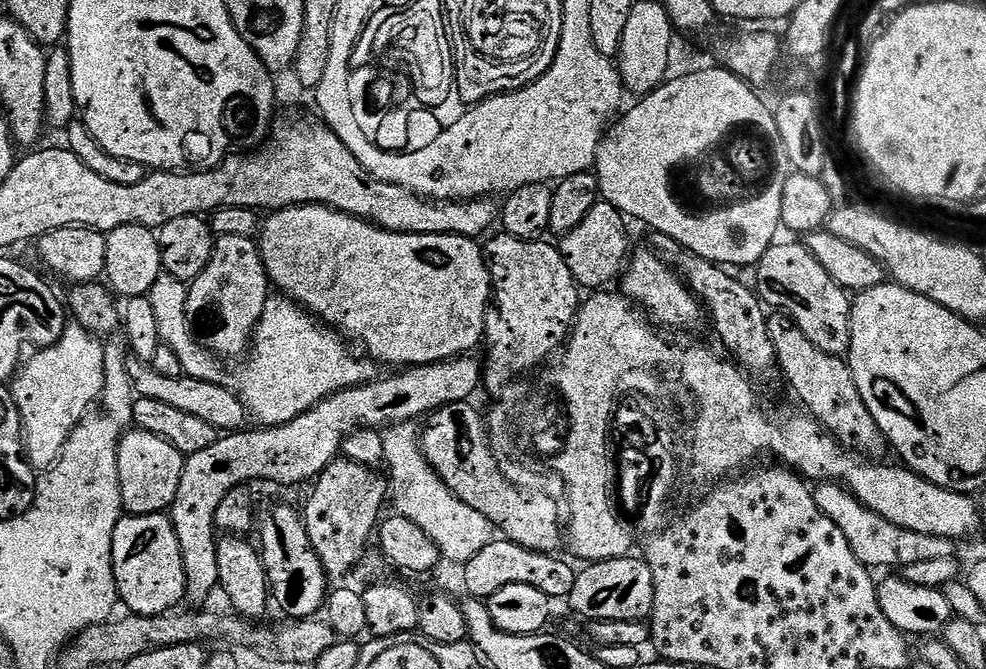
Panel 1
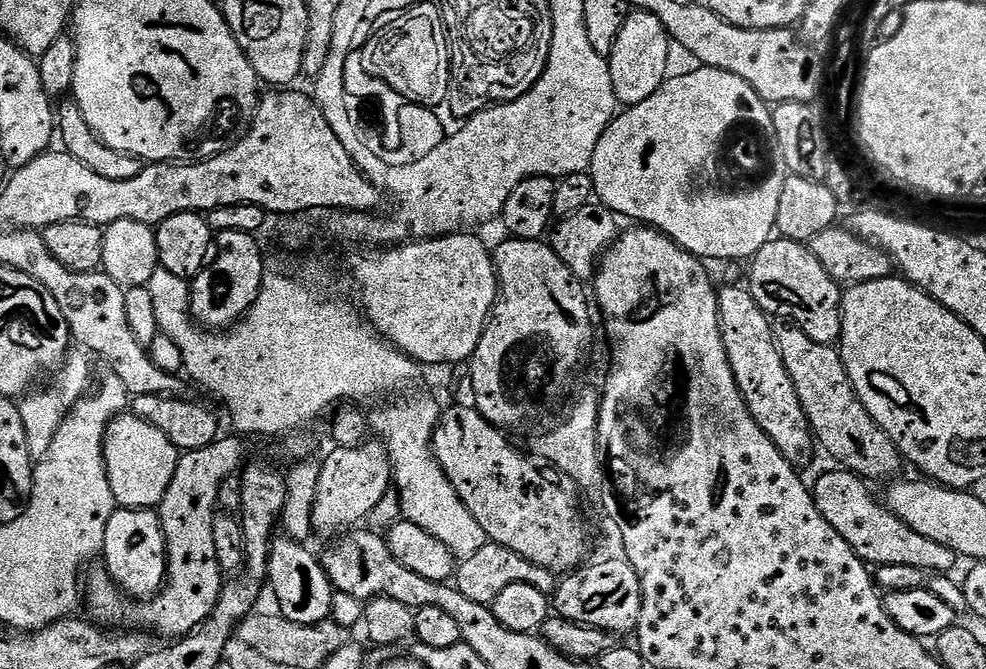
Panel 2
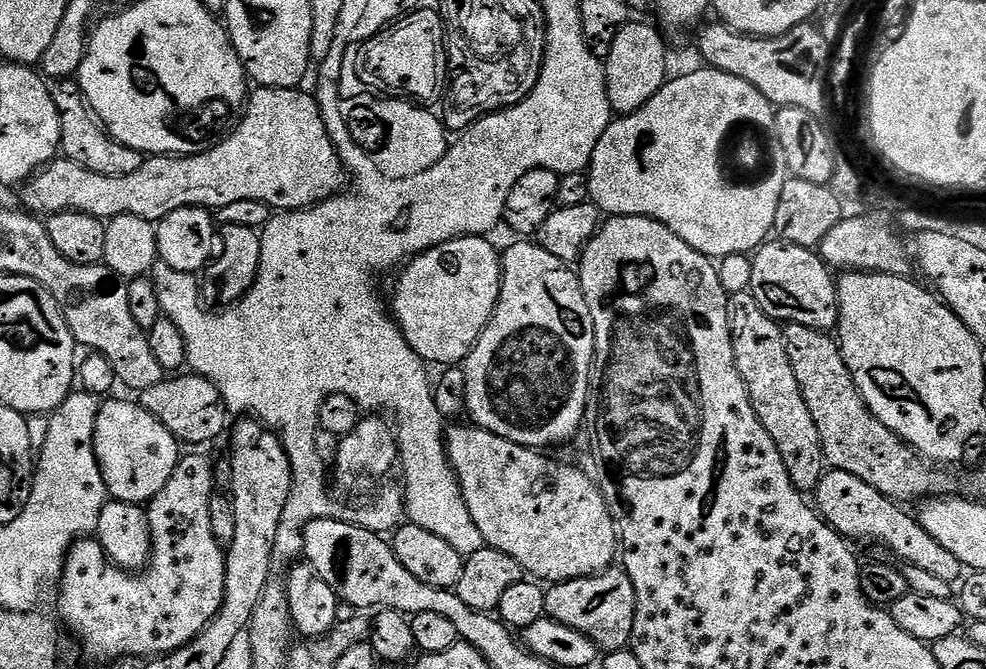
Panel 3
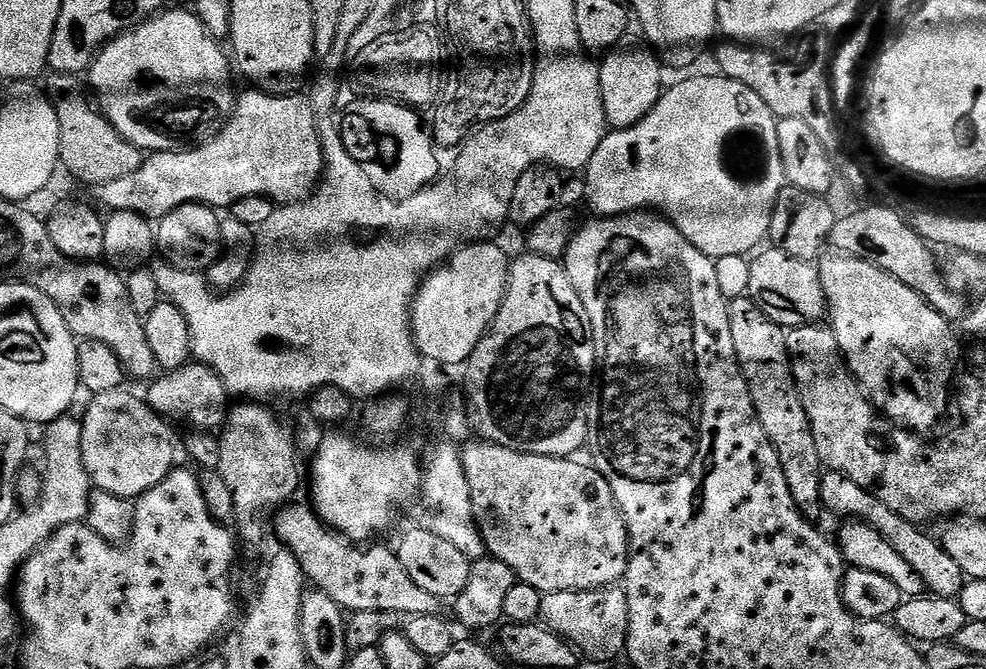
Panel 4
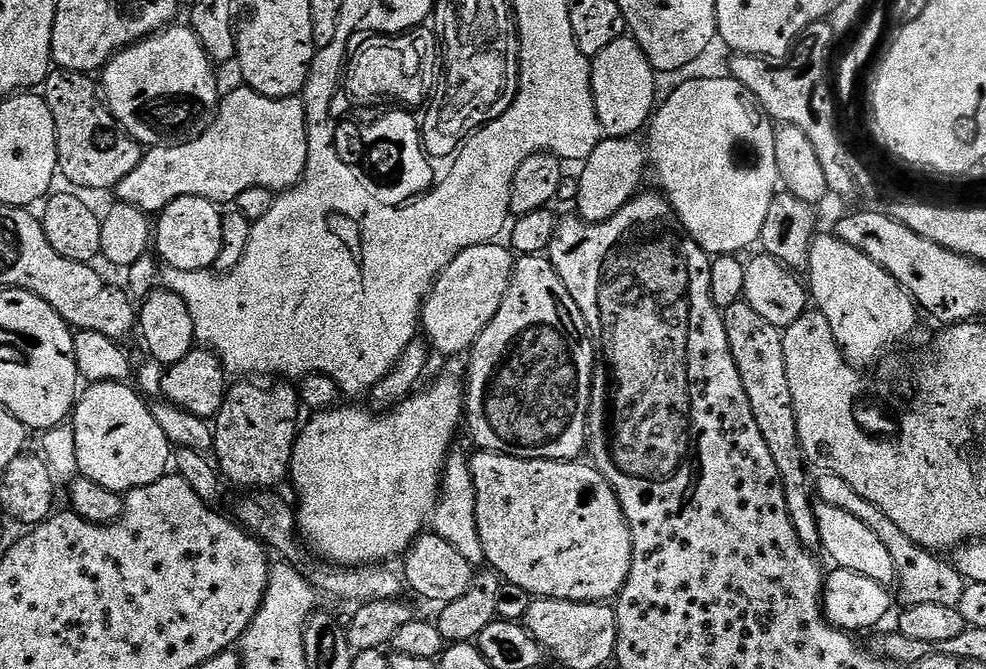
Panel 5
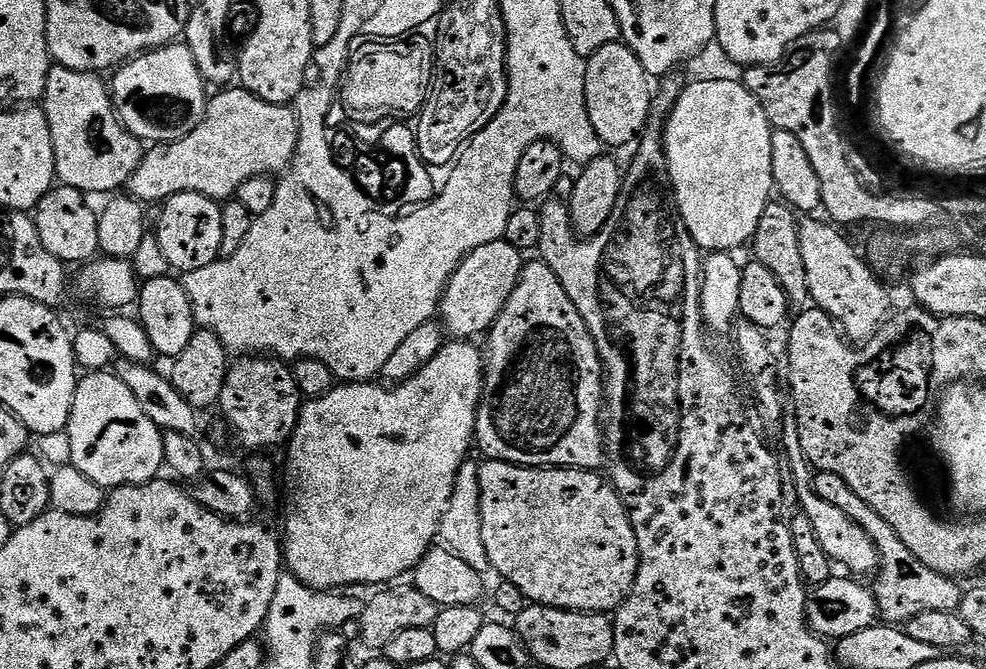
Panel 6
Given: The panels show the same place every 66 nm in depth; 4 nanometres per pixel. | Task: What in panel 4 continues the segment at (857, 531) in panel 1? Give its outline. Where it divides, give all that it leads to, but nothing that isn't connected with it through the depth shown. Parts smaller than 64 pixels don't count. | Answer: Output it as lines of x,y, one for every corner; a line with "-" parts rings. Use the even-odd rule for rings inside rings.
825,471
820,477
820,502
825,509
829,508
840,516
853,516
856,519
853,521
869,524
880,531
882,538
886,538
886,542
890,542
890,546
894,546
894,550
898,550
898,554
902,554
902,558
906,558
906,562
910,562
910,566
918,572
918,578
922,578
925,589
931,595
959,597
966,577
962,566
958,566
958,562
954,562
954,558
946,554
943,543
937,537
935,540
934,537
927,536
921,527
894,514
894,510
890,510
872,492
866,491
856,482
850,482
850,478
846,478
840,472

